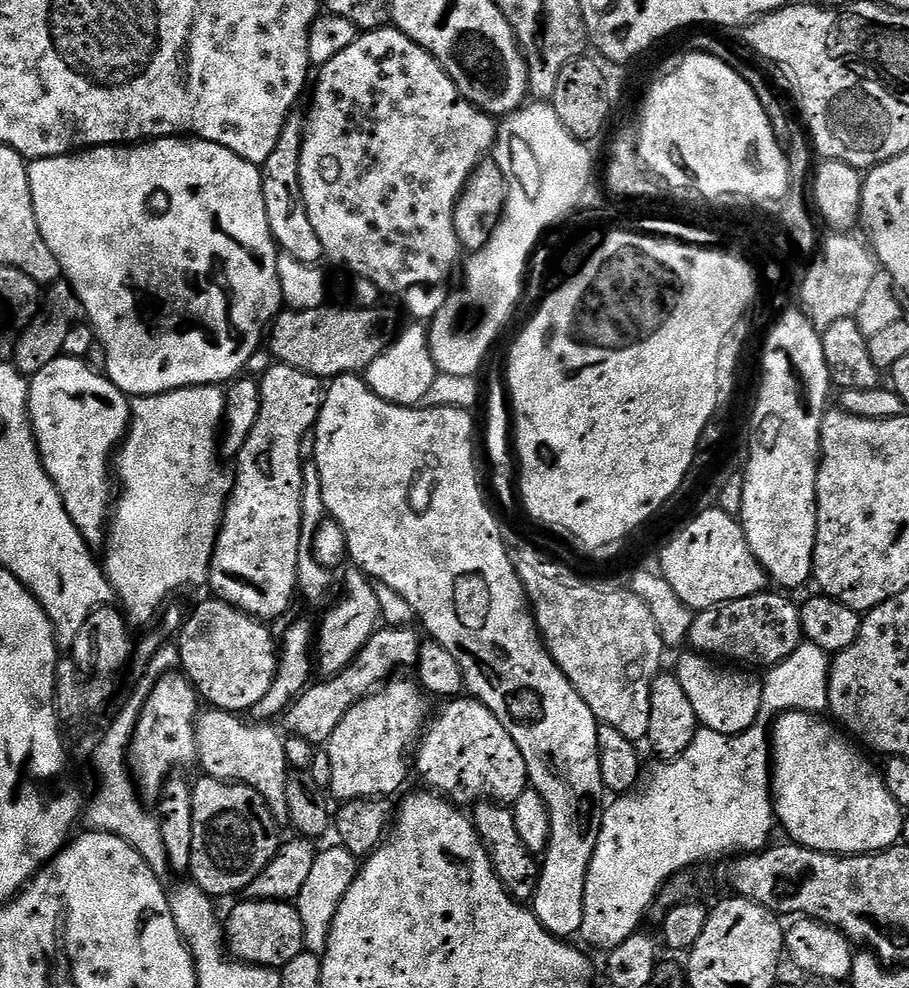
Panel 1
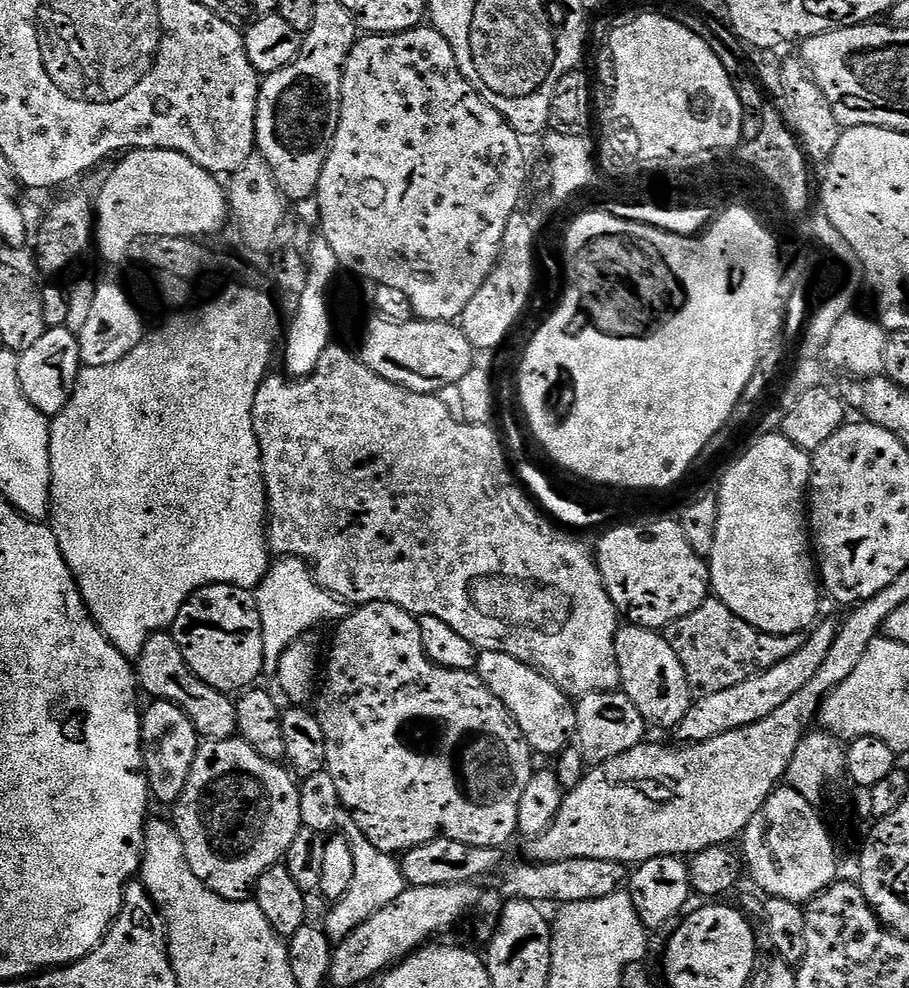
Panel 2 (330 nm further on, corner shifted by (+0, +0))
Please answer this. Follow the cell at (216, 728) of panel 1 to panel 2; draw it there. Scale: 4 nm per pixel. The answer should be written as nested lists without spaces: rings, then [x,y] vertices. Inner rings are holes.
[[[171,631],[154,632],[146,646],[142,646],[142,654],[135,657],[134,667],[139,687],[143,691],[145,688],[152,700],[169,700],[177,704],[190,718],[190,722],[194,722],[197,734],[204,740],[230,740],[237,735],[233,697],[202,682],[202,678],[198,678],[194,670],[190,670]]]

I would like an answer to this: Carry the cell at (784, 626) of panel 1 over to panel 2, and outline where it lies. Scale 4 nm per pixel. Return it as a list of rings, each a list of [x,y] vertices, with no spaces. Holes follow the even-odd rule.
[[[709,598],[698,606],[698,610],[686,614],[686,618],[669,624],[662,635],[666,642],[670,642],[674,654],[678,654],[678,662],[682,662],[682,670],[686,670],[686,682],[693,697],[699,698],[719,694],[721,690],[730,690],[730,686],[738,686],[738,682],[766,674],[770,666],[778,666],[778,662],[806,646],[808,632],[785,636],[763,632],[738,618],[738,614],[734,614],[722,601]]]

